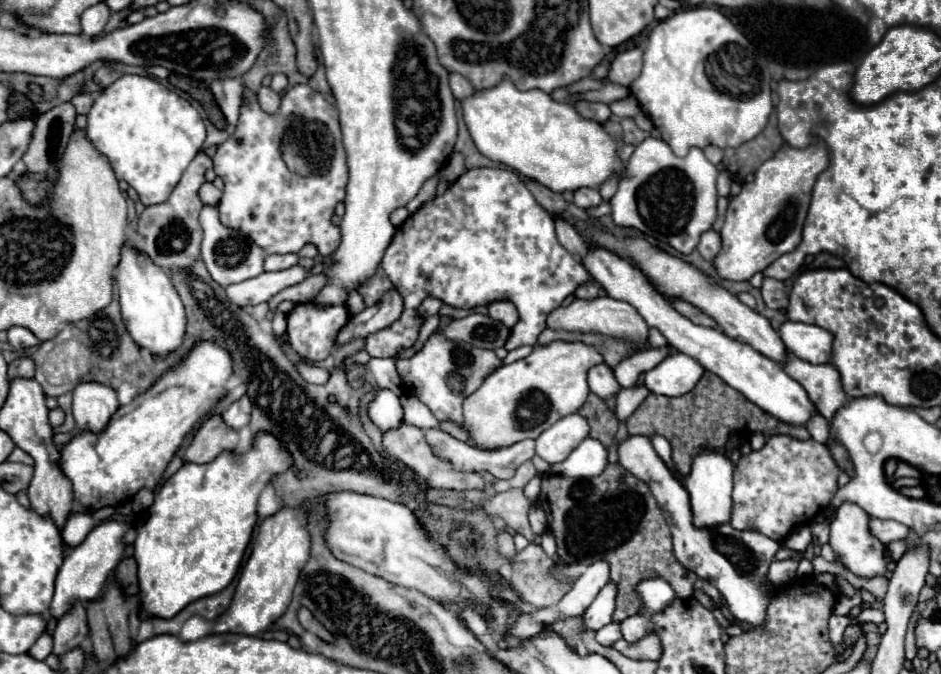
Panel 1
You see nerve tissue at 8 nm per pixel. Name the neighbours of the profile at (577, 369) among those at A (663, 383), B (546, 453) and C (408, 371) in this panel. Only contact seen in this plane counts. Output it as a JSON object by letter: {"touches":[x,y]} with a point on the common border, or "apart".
{"A":"apart","B":{"touches":[555,422]},"C":{"touches":[473,391]}}

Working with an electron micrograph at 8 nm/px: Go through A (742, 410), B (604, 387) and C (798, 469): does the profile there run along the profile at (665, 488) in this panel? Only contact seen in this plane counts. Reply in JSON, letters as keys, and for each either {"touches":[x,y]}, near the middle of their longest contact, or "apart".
{"A":{"touches":[638,434]},"B":"apart","C":{"touches":[753,530]}}

